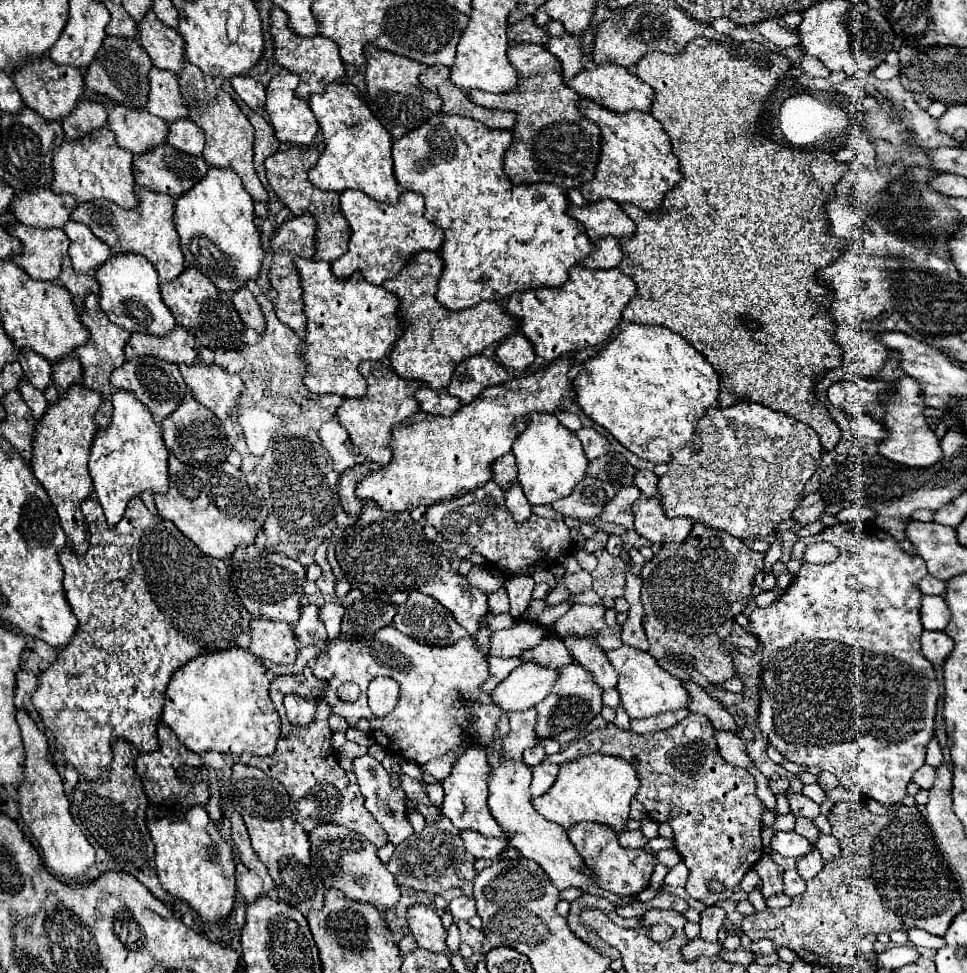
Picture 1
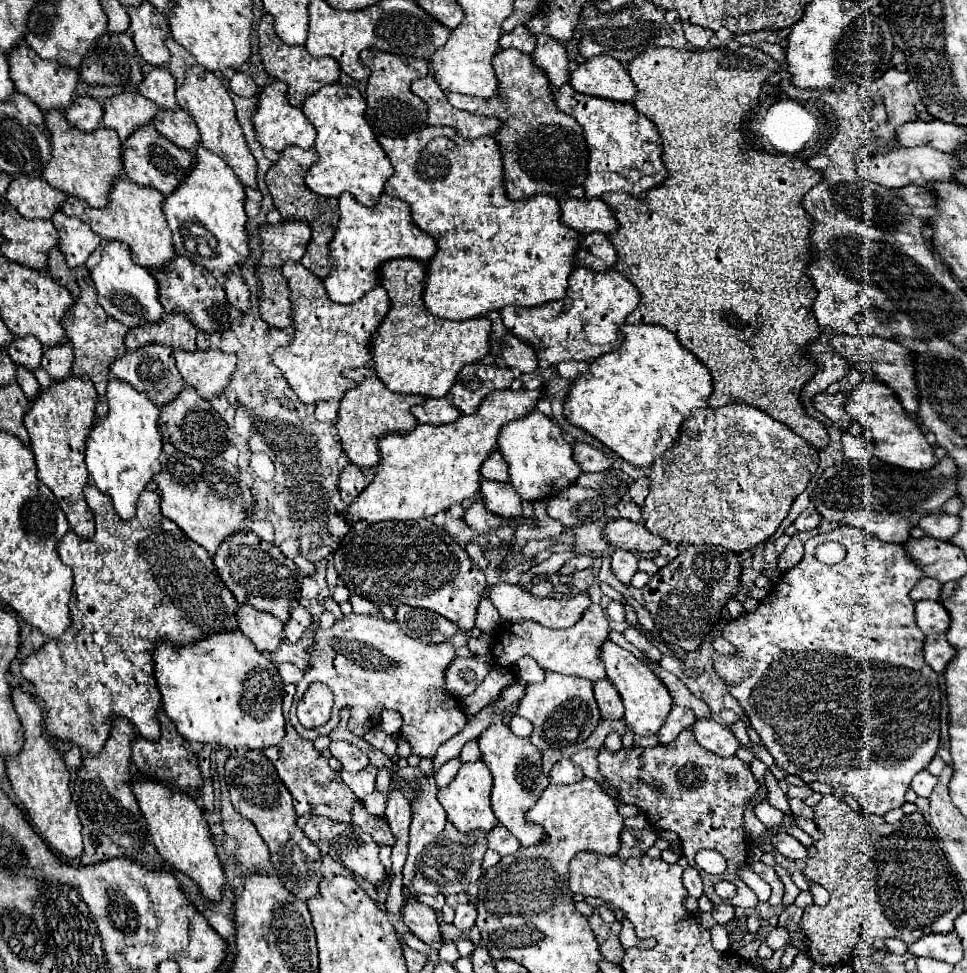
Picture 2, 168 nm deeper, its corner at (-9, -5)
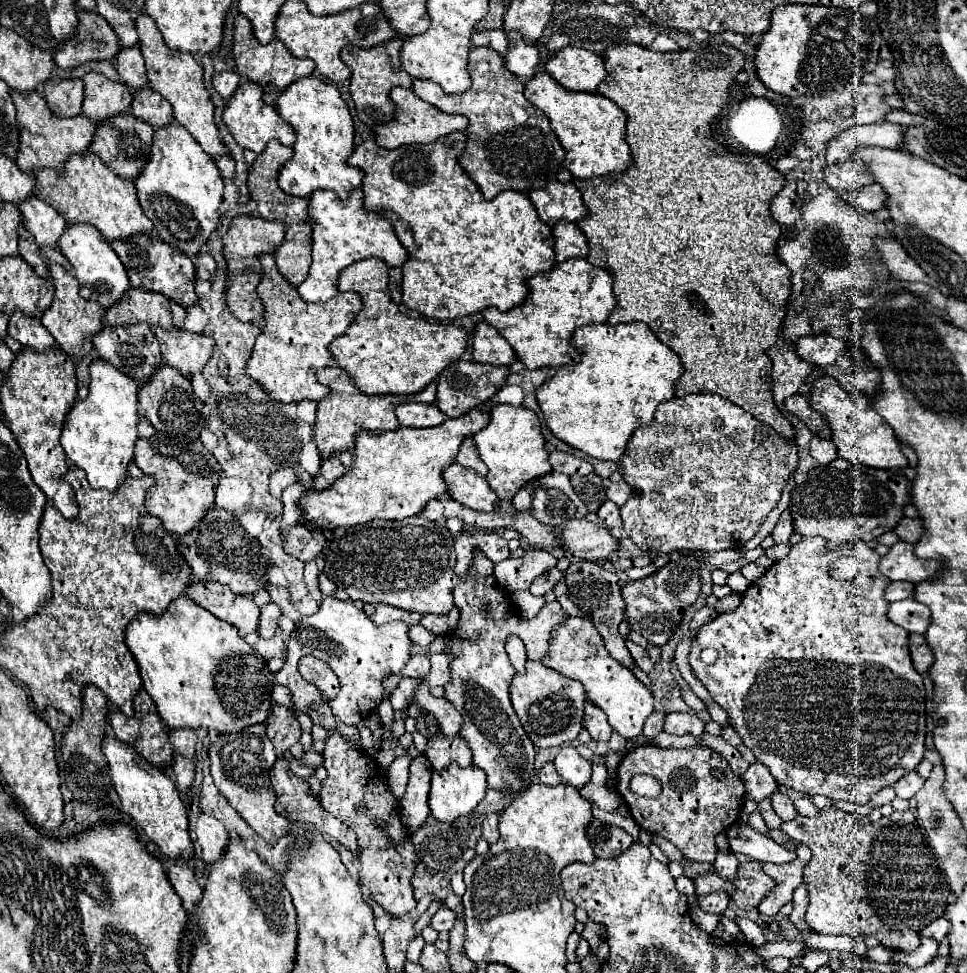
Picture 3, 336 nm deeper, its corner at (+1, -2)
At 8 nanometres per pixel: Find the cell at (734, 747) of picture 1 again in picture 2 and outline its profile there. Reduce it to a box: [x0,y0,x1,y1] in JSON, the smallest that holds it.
[692,718,740,756]

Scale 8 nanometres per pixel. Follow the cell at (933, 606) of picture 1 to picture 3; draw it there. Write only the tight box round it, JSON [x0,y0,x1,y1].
[888,597,930,633]

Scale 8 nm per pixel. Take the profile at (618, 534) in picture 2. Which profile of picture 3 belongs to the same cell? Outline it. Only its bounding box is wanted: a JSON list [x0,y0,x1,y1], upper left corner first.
[562,519,620,561]

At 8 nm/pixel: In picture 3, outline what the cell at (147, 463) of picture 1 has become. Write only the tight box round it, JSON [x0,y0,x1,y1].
[60,361,138,489]

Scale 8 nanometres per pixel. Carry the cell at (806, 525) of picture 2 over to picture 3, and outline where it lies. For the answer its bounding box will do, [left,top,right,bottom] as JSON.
[772,509,794,543]

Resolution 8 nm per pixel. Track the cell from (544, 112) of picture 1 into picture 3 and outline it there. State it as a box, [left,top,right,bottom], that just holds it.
[412,47,564,199]

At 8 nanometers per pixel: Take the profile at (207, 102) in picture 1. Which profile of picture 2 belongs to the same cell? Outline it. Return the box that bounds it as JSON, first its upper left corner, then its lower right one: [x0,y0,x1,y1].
[164,38,256,188]

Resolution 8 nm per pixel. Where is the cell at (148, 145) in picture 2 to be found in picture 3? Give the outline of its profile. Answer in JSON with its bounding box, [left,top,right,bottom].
[90,113,154,181]

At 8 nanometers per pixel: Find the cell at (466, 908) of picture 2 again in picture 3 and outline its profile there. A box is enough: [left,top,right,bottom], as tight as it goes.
[430,905,456,933]

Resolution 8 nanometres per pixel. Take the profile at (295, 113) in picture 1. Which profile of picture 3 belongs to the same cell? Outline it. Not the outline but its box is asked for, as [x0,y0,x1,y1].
[224,81,296,153]

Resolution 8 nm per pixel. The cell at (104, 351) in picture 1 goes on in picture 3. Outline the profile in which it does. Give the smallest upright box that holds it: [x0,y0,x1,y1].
[42,261,104,399]

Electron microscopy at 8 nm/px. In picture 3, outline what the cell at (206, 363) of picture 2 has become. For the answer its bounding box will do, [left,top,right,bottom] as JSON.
[154,329,214,377]

